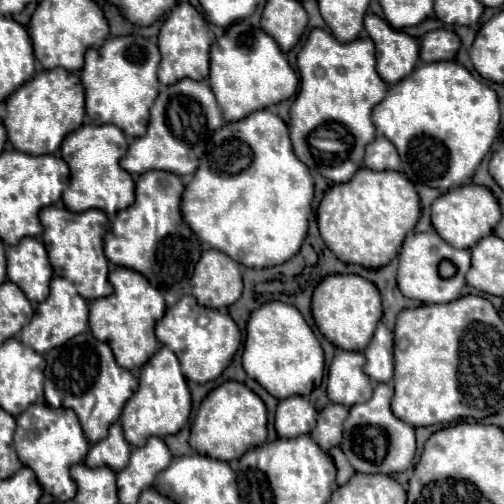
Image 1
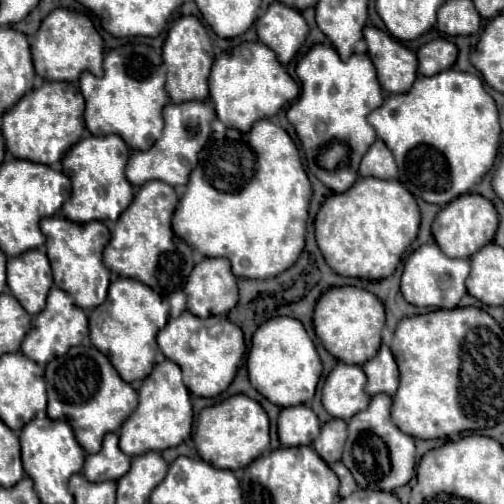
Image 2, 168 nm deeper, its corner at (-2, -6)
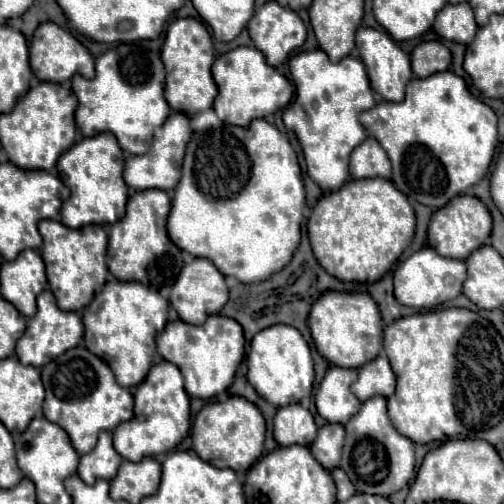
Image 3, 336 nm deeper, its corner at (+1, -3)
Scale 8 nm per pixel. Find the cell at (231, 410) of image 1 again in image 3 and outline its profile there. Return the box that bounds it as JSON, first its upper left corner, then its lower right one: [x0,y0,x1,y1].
[191,397,265,473]

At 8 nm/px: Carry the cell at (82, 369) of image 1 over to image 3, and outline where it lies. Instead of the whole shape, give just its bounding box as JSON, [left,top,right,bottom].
[41,345,133,455]

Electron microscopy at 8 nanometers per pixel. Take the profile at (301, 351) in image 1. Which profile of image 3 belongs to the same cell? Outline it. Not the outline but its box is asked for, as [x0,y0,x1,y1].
[247,323,315,407]

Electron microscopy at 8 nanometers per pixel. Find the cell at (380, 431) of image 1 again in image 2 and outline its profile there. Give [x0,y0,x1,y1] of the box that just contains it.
[342,394,416,492]

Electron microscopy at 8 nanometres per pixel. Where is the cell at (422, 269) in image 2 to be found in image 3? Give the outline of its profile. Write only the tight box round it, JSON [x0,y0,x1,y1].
[393,247,467,309]

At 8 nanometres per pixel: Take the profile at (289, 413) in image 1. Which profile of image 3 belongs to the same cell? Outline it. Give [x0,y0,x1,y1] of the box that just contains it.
[273,403,317,447]

